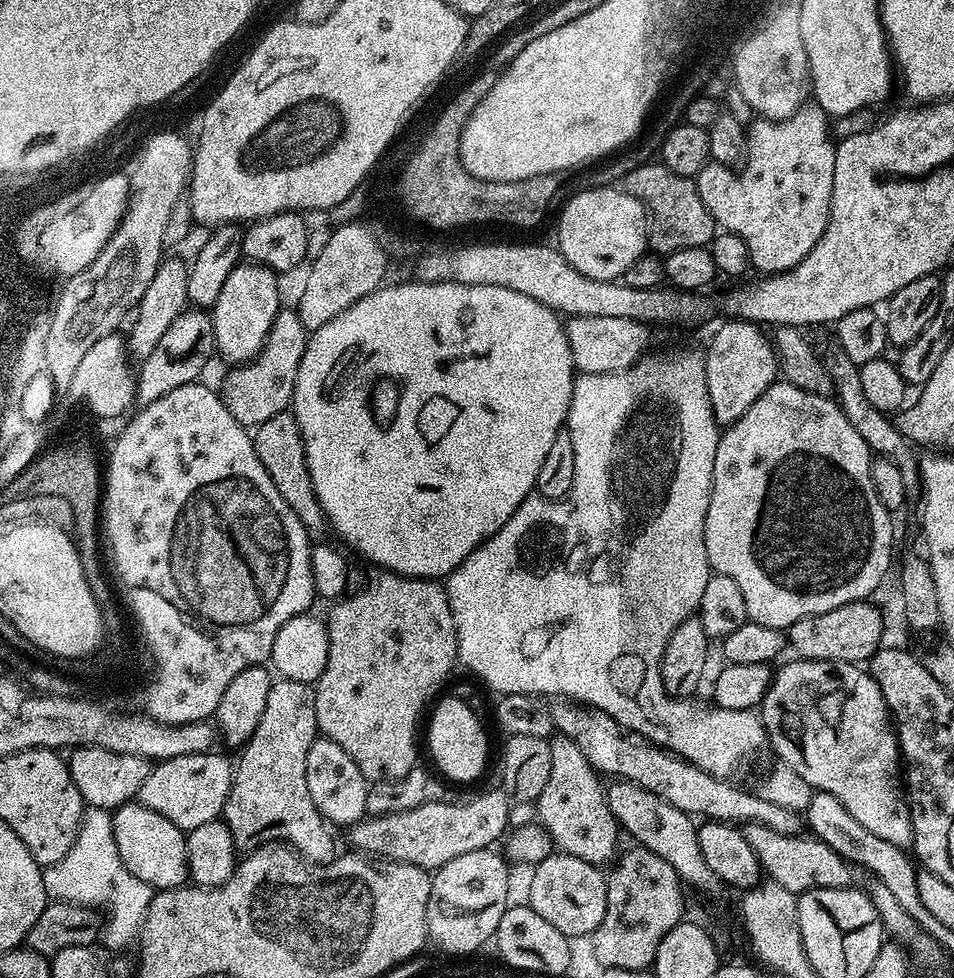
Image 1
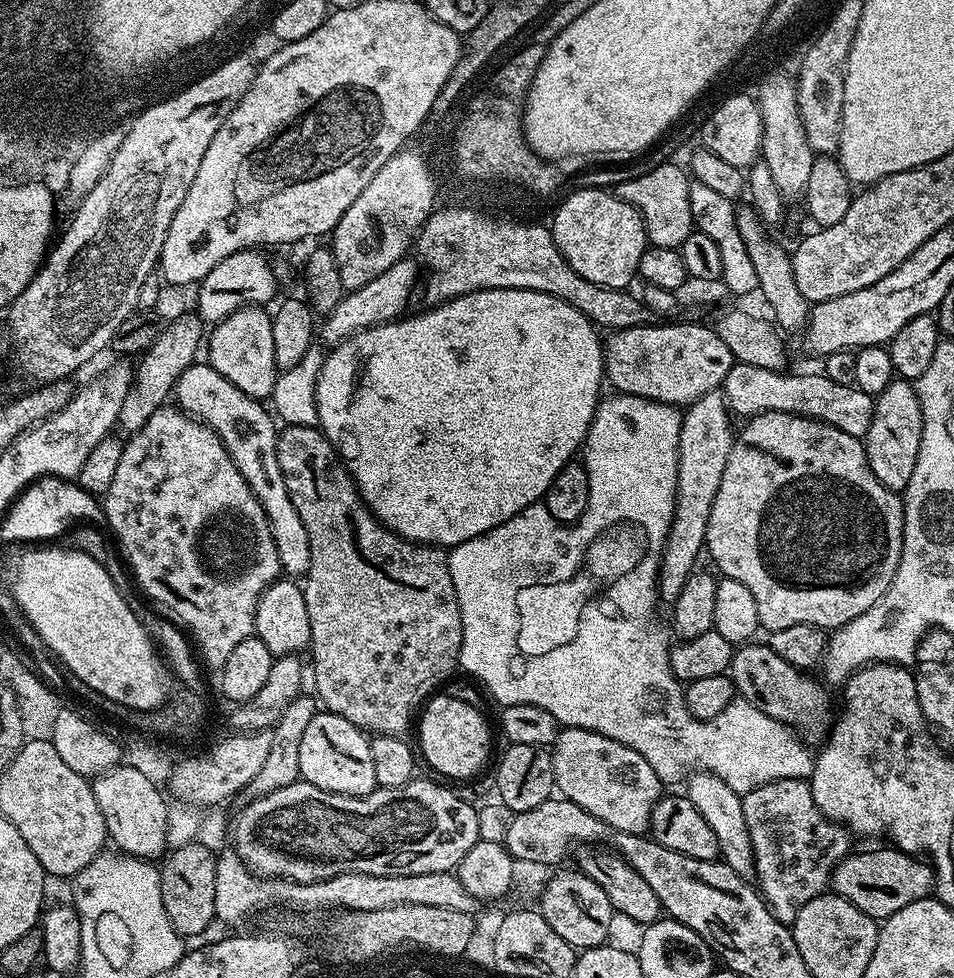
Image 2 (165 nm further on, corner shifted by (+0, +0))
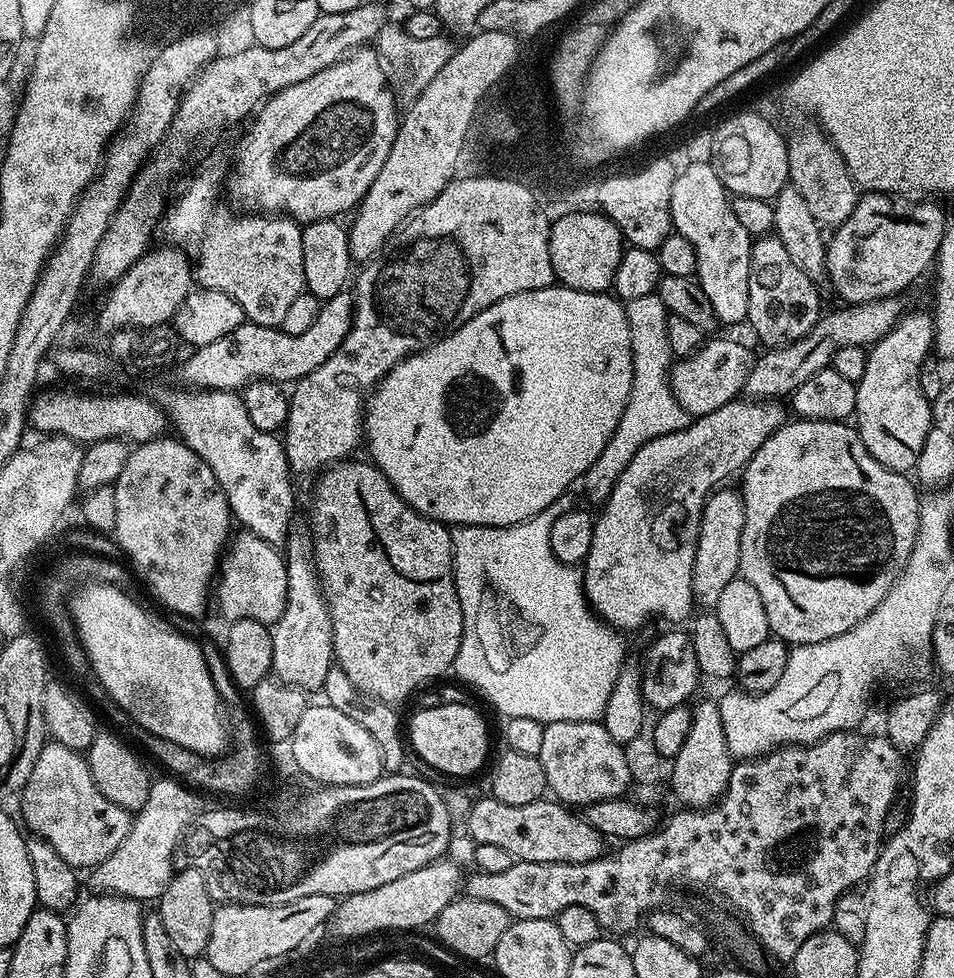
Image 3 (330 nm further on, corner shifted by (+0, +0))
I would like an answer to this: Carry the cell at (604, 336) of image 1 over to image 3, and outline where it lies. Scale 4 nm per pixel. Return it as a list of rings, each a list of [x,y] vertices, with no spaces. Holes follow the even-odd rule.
[[[705,339],[692,356],[677,359],[673,363],[670,375],[674,396],[687,410],[689,417],[710,414],[718,410],[718,406],[726,406],[726,402],[737,399],[744,392],[753,359],[754,352],[736,340]]]

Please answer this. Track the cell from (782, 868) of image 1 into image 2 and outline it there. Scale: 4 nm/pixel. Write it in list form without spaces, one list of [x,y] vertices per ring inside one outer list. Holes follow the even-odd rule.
[[[887,847],[876,848],[873,852],[853,851],[832,871],[830,881],[835,895],[846,898],[846,902],[858,906],[862,914],[877,922],[888,920],[890,914],[898,914],[898,910],[902,910],[902,906],[910,906],[910,902],[929,899],[934,892],[931,863],[919,864],[915,855]]]

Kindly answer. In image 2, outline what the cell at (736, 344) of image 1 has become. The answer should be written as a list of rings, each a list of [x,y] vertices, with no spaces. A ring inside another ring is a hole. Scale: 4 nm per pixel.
[[[723,391],[707,392],[698,398],[698,402],[687,405],[680,422],[678,438],[678,478],[676,479],[676,514],[672,517],[672,525],[668,531],[668,540],[664,543],[664,554],[660,566],[660,576],[656,579],[656,590],[661,601],[671,606],[682,594],[682,586],[686,586],[688,577],[697,567],[696,559],[705,551],[706,526],[710,518],[710,506],[714,506],[714,494],[718,494],[718,482],[722,482],[722,470],[726,470],[726,458],[730,458],[730,450],[734,443],[733,417],[724,403]]]

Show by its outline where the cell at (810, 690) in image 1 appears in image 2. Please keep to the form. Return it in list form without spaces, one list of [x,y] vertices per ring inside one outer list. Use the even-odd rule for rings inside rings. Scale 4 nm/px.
[[[749,642],[733,651],[727,670],[733,689],[746,702],[762,710],[762,714],[791,728],[805,741],[823,741],[830,731],[830,716],[828,720],[828,696],[820,689],[821,681],[811,680],[808,677],[811,675],[802,674],[801,669],[790,666],[767,644],[756,643]]]

